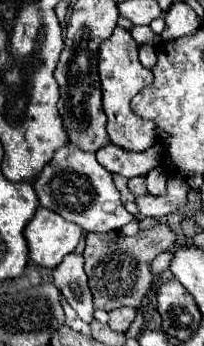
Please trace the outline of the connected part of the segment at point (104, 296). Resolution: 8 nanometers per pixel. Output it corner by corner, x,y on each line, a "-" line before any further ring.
162,223
154,229
140,229
140,233
134,237
126,237
120,231
88,233
84,247
84,269
88,275
90,291
94,295
94,307
104,311
112,311
118,307
138,309
144,295
148,293
148,285
152,283
152,261
162,251
172,249
176,239
178,235
168,223

